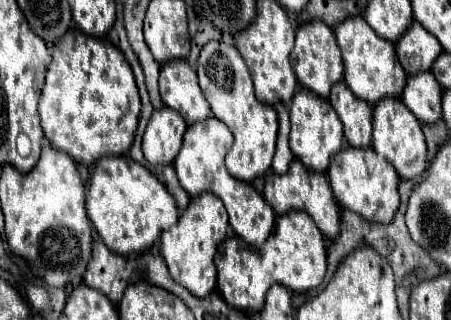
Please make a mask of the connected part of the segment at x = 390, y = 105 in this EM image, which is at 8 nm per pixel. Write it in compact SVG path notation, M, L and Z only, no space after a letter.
M384 98L376 102L372 110L372 122L374 122L372 148L376 150L376 154L386 158L396 168L400 178L412 180L416 176L422 176L428 162L424 134L422 134L418 118L400 102L400 98Z

